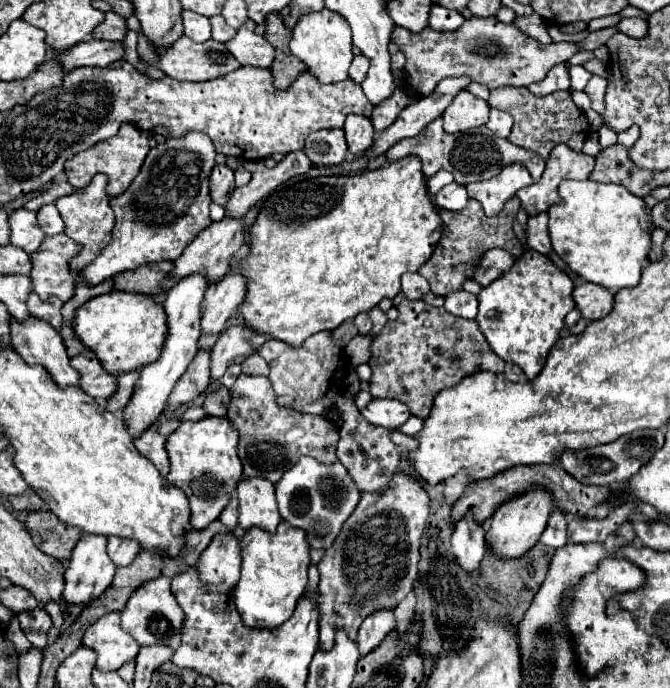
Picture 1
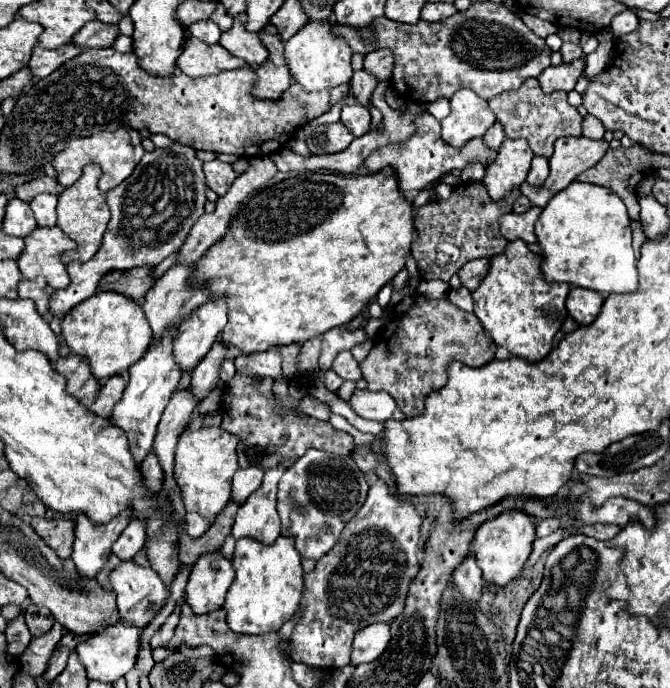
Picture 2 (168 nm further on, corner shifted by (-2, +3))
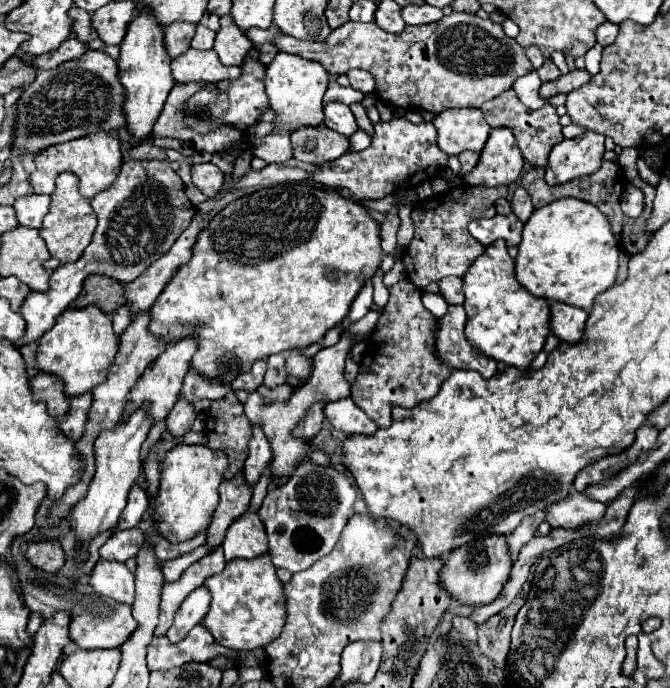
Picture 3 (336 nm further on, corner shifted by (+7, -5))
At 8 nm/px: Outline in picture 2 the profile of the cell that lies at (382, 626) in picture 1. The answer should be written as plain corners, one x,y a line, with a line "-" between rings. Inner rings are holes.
374,623
364,627
356,633
354,645
352,645
352,665
360,663
372,663
376,661
390,643
390,625
388,623

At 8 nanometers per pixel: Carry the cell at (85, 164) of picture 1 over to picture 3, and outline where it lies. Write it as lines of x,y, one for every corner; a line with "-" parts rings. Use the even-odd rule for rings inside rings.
95,133
95,135
85,135
83,139
75,139
69,143
53,145
39,153
35,157
35,173
31,173
31,185
35,193
47,193
51,195
55,191
55,179
63,171
71,171
79,177
79,191
83,197
93,199
99,191
105,191
115,183
121,167
123,167
123,151
121,151
121,141
113,133

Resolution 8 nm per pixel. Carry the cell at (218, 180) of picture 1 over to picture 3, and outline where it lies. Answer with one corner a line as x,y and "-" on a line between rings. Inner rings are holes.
213,163
191,165
191,177
193,177
193,185
207,197
215,197
225,181
221,169
217,169

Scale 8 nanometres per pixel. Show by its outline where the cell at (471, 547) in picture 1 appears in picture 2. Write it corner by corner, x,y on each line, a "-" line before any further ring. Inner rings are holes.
472,557
464,559
464,563
454,571
452,581
466,599
470,599
470,601
480,599
480,595
482,595
482,575
480,575
480,567
476,565
476,561

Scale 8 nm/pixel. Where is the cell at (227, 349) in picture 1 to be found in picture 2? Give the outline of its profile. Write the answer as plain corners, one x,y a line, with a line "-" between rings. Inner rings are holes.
216,343
212,347
212,351
200,361
200,365
192,371
192,381
188,391
192,391
192,395
202,401
208,397
208,393
214,389
214,385
218,383
218,375
216,375
216,363
220,363
220,359
230,357
230,349
226,349
222,343

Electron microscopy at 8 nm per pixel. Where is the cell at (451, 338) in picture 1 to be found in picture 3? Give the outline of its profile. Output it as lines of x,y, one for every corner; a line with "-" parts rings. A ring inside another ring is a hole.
407,279
389,289
389,301
377,321
375,331
367,339
367,351
359,363
359,375
351,385
351,399
381,427
393,423
391,409
395,405
415,407
431,399
443,379
451,375
451,367
439,363
435,355
435,331
439,319
433,317
421,303
421,291

